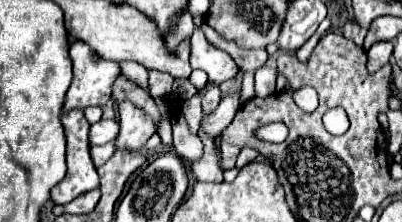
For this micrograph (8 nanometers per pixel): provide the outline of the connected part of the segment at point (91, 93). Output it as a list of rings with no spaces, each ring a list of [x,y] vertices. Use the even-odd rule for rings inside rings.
[[[76,41],[70,47],[74,63],[74,81],[66,93],[64,109],[86,109],[90,105],[106,105],[112,97],[114,77],[120,75],[120,65],[104,61],[86,43]]]

